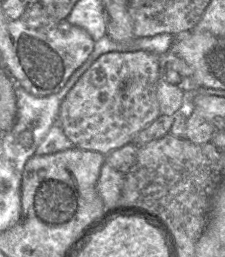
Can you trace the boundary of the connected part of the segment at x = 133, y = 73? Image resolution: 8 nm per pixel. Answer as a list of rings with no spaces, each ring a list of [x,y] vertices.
[[[146,51],[108,52],[98,57],[65,96],[59,120],[66,137],[82,150],[107,156],[160,116],[157,84],[160,56]]]

